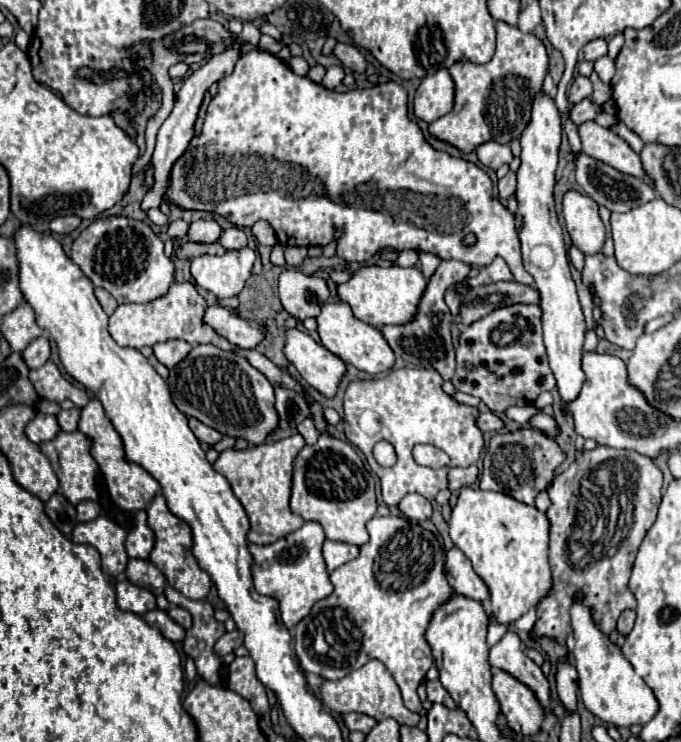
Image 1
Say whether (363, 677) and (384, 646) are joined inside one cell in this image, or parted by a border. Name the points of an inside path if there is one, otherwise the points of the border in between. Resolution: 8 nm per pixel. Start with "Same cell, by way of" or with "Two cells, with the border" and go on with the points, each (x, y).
Two cells, with the border (336, 680), (340, 680), (340, 678), (347, 676), (350, 672), (358, 670), (367, 661), (373, 659), (383, 662), (395, 680)

